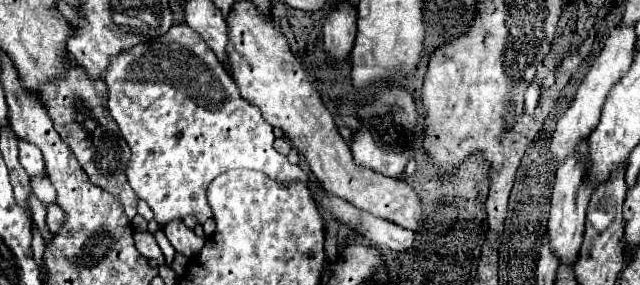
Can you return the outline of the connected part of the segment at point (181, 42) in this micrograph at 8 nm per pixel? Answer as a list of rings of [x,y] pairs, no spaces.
[[[187,24],[171,26],[161,38],[113,58],[109,74],[105,74],[105,84],[109,88],[109,114],[119,124],[133,152],[127,180],[135,196],[145,200],[155,212],[155,220],[161,226],[175,218],[183,220],[189,214],[203,224],[211,218],[205,196],[211,180],[231,168],[251,168],[283,184],[307,184],[311,196],[321,202],[323,210],[331,212],[341,224],[349,226],[373,246],[387,246],[397,252],[413,246],[415,234],[411,230],[359,210],[319,186],[313,188],[309,176],[273,148],[273,126],[257,106],[239,94],[233,78],[217,64],[217,56]]]

